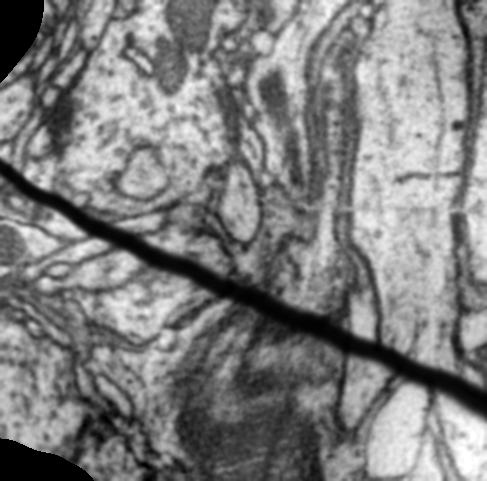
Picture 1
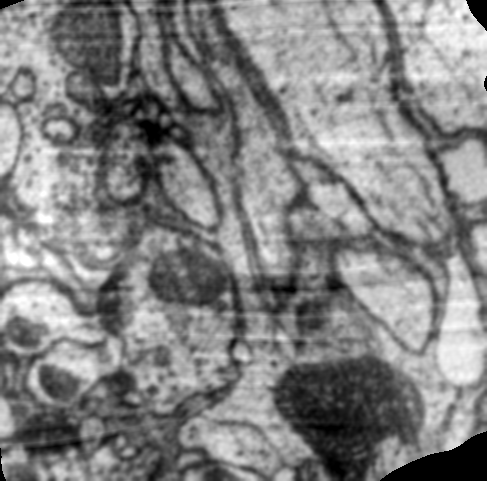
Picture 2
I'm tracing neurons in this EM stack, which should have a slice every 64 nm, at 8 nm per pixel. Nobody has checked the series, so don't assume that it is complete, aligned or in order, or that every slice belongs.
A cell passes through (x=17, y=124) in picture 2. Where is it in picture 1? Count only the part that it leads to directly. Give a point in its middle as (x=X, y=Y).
(x=102, y=10)

